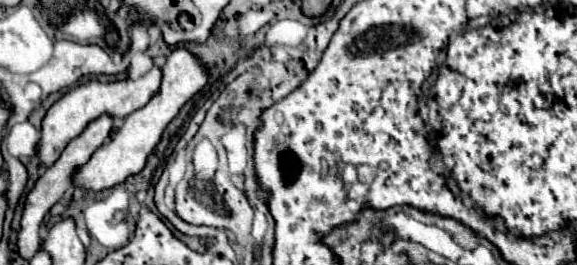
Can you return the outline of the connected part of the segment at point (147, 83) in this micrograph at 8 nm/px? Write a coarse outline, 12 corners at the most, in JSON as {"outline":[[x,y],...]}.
{"outline":[[160,68],[138,80],[86,82],[42,120],[38,158],[52,166],[102,114],[126,118],[156,94]]}

